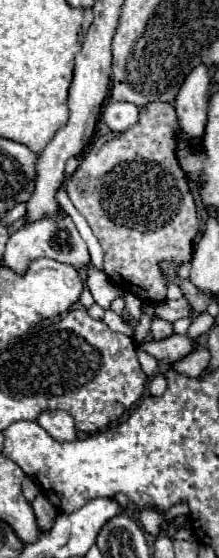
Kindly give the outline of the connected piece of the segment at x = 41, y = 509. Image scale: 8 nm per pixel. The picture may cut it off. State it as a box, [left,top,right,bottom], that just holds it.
[32,494,58,532]

